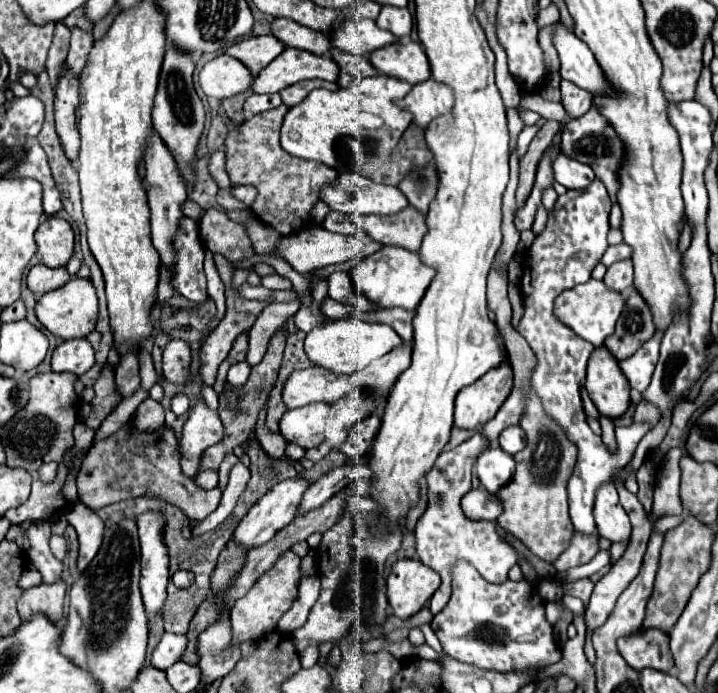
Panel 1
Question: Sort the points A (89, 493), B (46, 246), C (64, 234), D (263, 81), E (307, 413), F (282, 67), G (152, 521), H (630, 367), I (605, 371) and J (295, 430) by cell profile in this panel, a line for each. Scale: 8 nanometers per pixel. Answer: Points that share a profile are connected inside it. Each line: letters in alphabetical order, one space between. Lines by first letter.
A
B C
D F
E J
G
H
I

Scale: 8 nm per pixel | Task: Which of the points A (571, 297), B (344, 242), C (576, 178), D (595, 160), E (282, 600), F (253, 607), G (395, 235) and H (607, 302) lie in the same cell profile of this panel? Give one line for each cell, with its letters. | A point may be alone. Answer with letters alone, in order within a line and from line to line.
A H
B
C
D
E F
G

